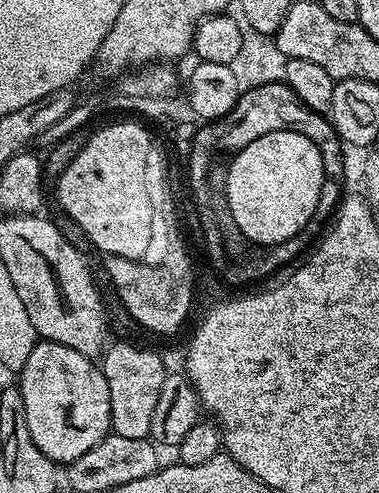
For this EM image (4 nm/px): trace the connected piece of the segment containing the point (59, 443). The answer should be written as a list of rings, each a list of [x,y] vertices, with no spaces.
[[[41,340],[35,350],[31,350],[31,358],[27,358],[27,366],[21,368],[19,379],[27,430],[35,446],[39,446],[49,460],[67,466],[110,435],[111,394],[107,394],[107,378],[100,367],[90,357],[79,354],[79,350]]]

